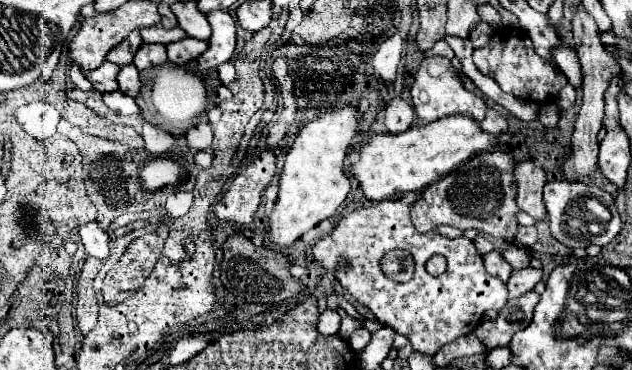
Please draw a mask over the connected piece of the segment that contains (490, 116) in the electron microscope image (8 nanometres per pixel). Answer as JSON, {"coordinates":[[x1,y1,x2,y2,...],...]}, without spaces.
{"coordinates":[[488,107,486,117,484,117,484,121,480,123,480,127,482,127,482,131,492,133,494,137,500,137,502,133,508,133,508,121,500,115,500,111,496,111,496,109,492,109,492,107]]}

